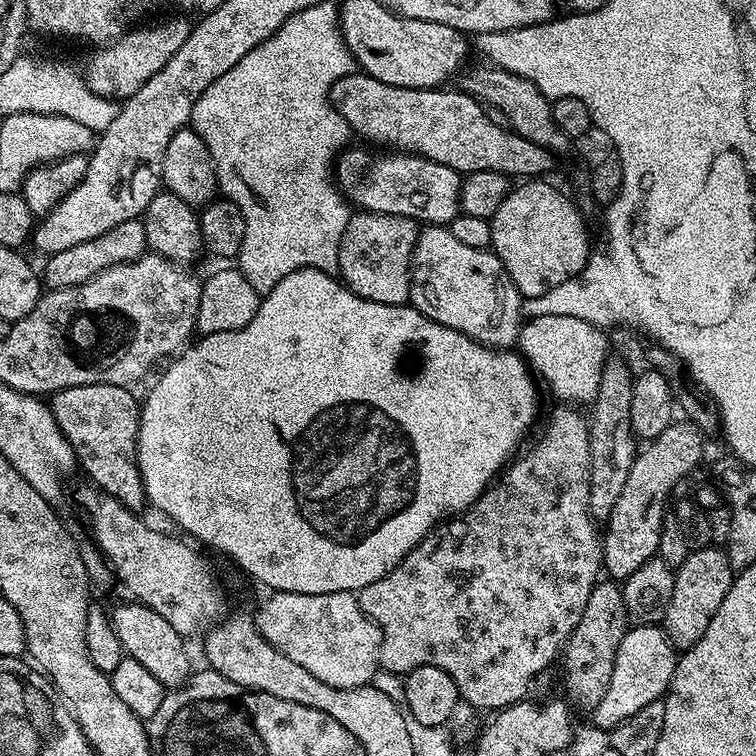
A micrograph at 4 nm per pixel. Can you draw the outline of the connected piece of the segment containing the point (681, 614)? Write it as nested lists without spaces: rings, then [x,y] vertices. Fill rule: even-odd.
[[[709,546],[693,548],[689,551],[686,562],[675,569],[674,594],[670,594],[670,606],[666,606],[666,614],[662,621],[664,633],[677,650],[687,650],[706,634],[706,626],[710,626],[710,618],[722,606],[722,598],[730,590],[734,579],[734,570],[728,561],[728,553],[723,547]]]

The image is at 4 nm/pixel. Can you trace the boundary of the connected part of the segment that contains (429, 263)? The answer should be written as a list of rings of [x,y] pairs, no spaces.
[[[429,224],[419,229],[412,255],[411,273],[411,307],[426,314],[426,318],[442,326],[450,326],[450,330],[458,330],[487,348],[508,350],[517,343],[522,325],[522,297],[495,252],[487,248],[473,250],[458,242],[458,238],[454,238],[446,226]]]

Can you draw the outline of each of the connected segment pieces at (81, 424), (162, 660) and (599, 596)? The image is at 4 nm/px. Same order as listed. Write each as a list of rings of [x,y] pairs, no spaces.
[[[87,384],[70,386],[61,392],[51,393],[50,407],[64,437],[70,442],[72,453],[76,455],[79,467],[88,471],[93,485],[100,491],[113,496],[120,504],[133,510],[145,507],[144,479],[140,473],[140,463],[136,457],[136,439],[140,433],[140,409],[138,400],[131,396],[131,391],[113,384]]]
[[[139,602],[127,603],[118,605],[110,612],[114,634],[118,634],[118,642],[122,642],[125,653],[142,662],[142,666],[146,666],[146,670],[150,670],[150,674],[154,674],[154,678],[158,678],[165,689],[175,690],[187,684],[194,667],[192,668],[192,660],[188,657],[188,648],[184,645],[187,644],[185,637],[180,636],[178,630],[174,630],[174,626],[162,618],[162,614]]]
[[[601,579],[592,587],[590,598],[586,598],[586,610],[582,610],[582,618],[578,618],[578,626],[574,626],[562,653],[565,659],[564,688],[568,691],[566,696],[577,709],[591,710],[598,706],[598,702],[602,702],[614,674],[618,646],[629,627],[623,587],[611,579]]]

